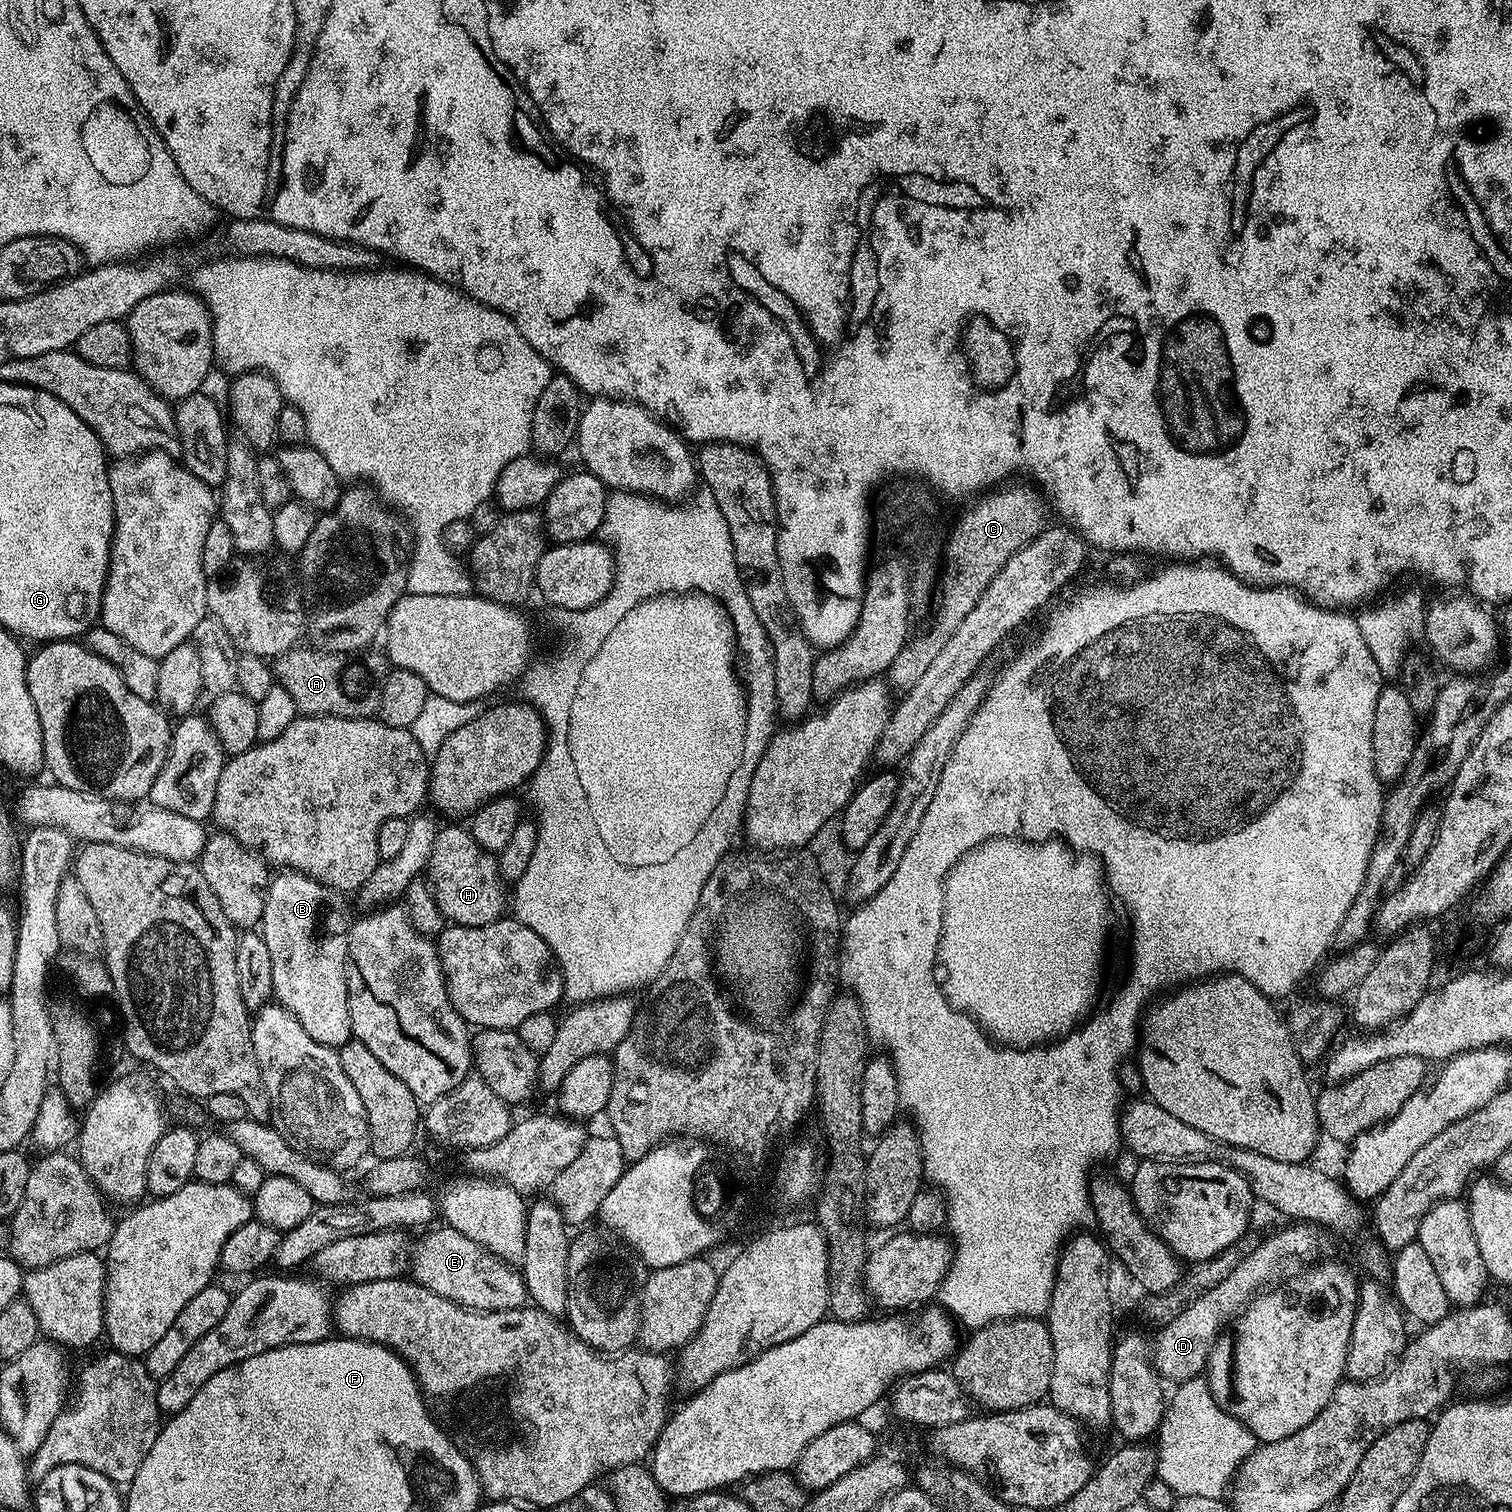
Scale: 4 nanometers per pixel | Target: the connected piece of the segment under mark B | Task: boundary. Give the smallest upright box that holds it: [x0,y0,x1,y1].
[262,874,353,1049]

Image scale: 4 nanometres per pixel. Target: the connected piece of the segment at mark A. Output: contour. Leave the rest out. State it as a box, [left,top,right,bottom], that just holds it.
[274,648,378,720]

